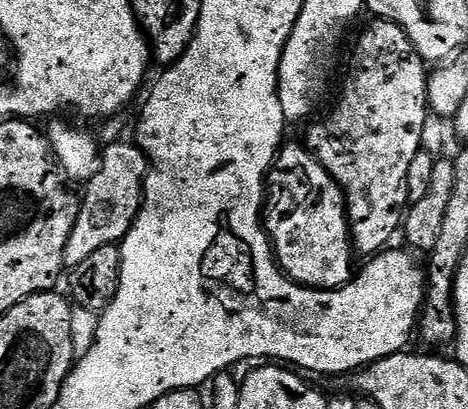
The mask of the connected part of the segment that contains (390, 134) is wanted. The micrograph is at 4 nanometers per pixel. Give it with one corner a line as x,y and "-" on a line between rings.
377,19
362,33
357,39
357,44
353,47
353,60
349,63
349,72
345,75
345,88
341,91
341,100
333,107
333,112
326,119
321,119
318,123
308,124
309,132
303,138
304,146
309,148
311,155
317,156
317,160
325,166
331,173
333,180
340,185
345,193
345,202
349,213
349,225
353,237
353,249
358,256
372,257
388,248
393,238
398,237
402,230
406,212
411,204
409,201
409,190
407,189
407,169
411,169
411,161
415,161
415,153
422,151
421,138
423,137
423,123
427,121
431,114
429,110
429,77
426,60
421,58
421,54
415,49
411,37
399,25
395,25
389,19

